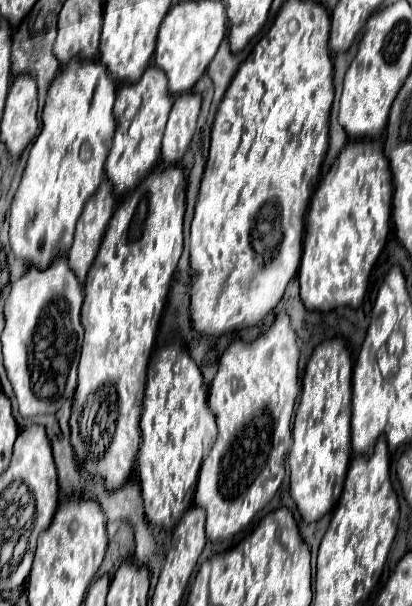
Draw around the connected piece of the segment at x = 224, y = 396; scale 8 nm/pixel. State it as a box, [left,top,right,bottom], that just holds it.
[194,313,300,541]

